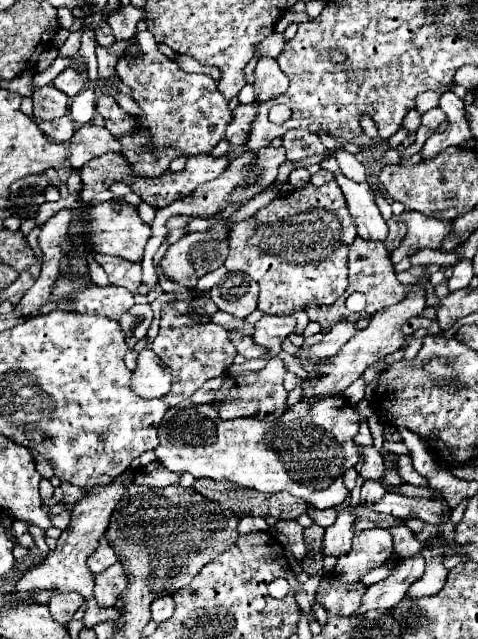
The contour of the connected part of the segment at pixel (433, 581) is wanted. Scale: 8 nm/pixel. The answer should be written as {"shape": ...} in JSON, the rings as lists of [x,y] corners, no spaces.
{"shape":[[[428,540],[424,544],[422,554],[426,560],[426,572],[420,580],[416,580],[408,588],[406,598],[412,598],[412,600],[424,598],[424,596],[436,596],[444,588],[446,574],[448,574],[448,570],[442,566],[442,554],[440,554],[440,548],[436,548],[436,540]]]}

